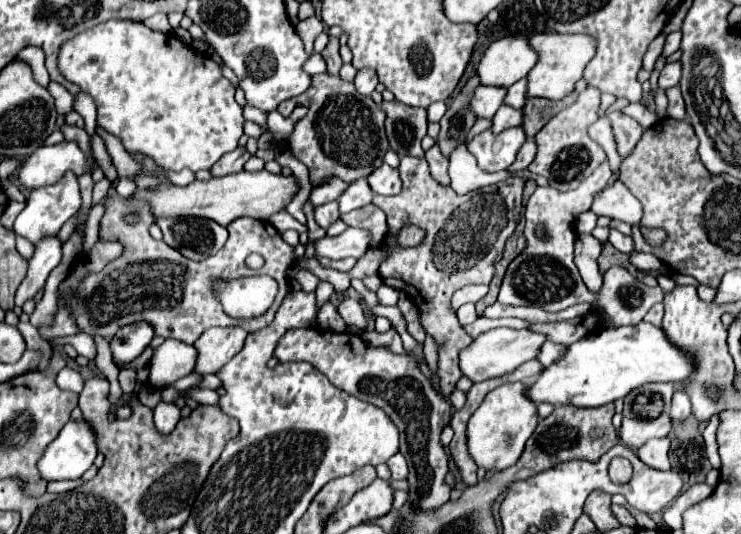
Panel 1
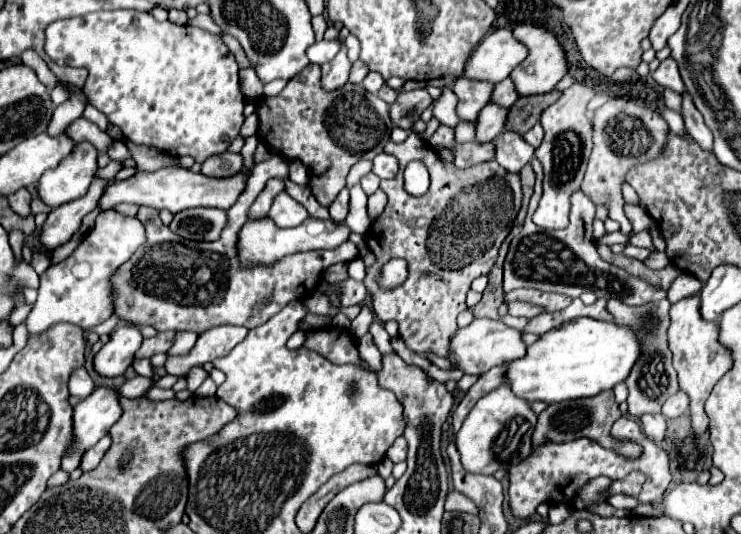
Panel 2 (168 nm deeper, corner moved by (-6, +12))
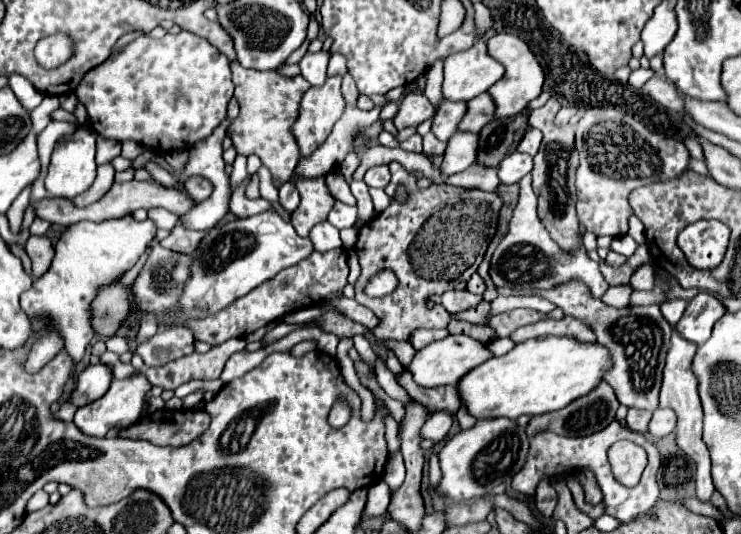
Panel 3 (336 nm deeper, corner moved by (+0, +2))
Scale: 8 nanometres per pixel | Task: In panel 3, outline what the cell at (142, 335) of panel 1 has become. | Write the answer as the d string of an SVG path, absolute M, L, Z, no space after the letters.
M94 364L88 366L80 376L78 376L78 386L70 396L70 402L76 406L90 404L98 398L102 398L112 382L112 366L108 364Z

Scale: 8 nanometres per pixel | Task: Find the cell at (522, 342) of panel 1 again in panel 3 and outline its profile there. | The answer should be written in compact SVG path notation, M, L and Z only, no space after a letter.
M454 334L454 336L446 336L444 340L432 342L426 348L422 348L420 352L416 352L412 364L408 366L408 370L412 372L414 380L420 386L426 388L434 388L434 386L446 386L446 384L456 384L458 378L466 376L470 370L474 370L474 366L490 360L494 354L488 350L488 346L484 342L478 342L470 336L464 334Z

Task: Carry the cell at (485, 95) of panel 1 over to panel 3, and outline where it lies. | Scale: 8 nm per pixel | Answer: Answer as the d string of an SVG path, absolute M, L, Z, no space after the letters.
M444 100L432 124L432 132L436 134L436 138L442 142L448 142L456 134L462 114L466 114L466 102Z

